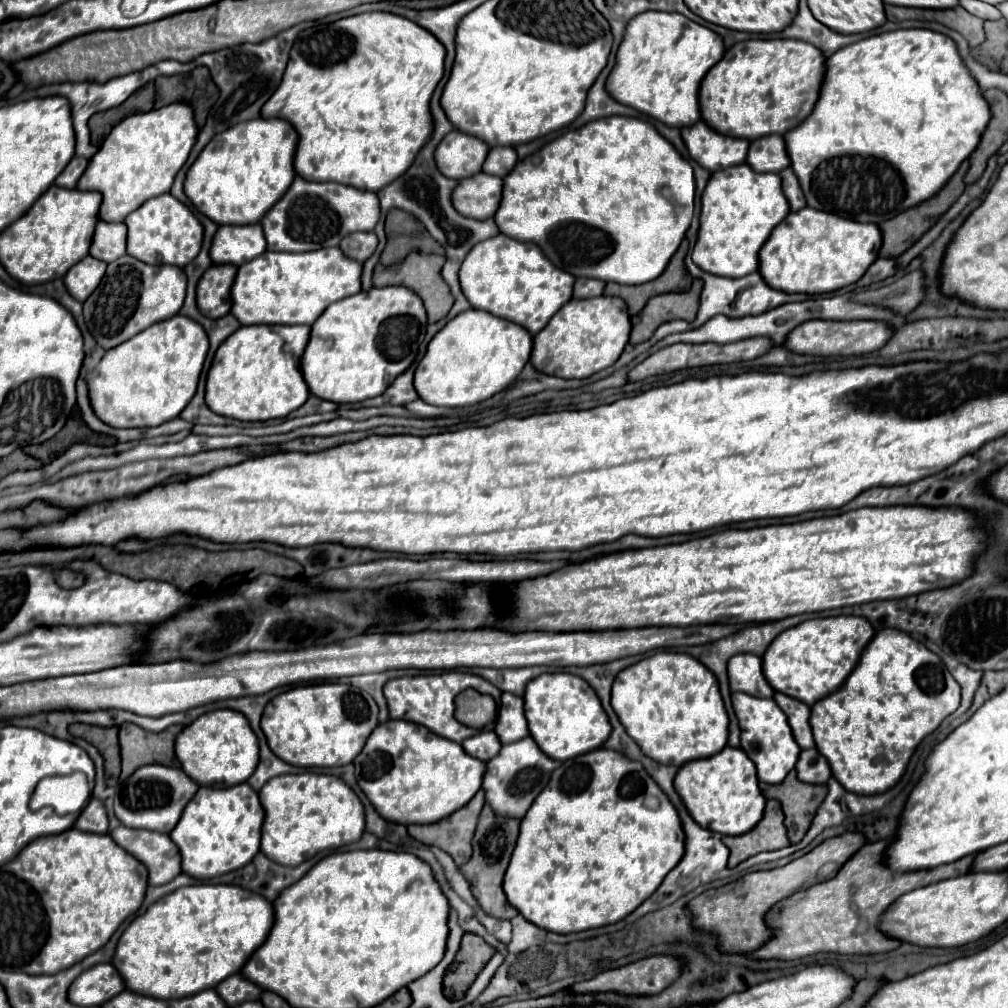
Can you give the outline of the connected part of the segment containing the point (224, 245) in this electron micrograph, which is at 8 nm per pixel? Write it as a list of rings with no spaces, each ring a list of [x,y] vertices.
[[[260,224],[220,226],[214,234],[210,258],[214,264],[240,266],[266,250],[266,240]]]

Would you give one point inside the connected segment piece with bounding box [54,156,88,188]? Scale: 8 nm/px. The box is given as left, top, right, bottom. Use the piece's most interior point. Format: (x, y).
(71, 174)

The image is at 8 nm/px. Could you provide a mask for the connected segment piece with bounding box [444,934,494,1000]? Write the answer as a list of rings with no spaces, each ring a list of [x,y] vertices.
[[[464,934],[454,964],[444,974],[444,996],[448,1000],[464,998],[478,972],[492,958],[494,948],[476,934]]]

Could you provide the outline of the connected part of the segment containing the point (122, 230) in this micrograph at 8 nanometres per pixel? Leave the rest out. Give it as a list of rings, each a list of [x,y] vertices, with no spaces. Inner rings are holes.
[[[98,222],[90,246],[90,256],[102,262],[114,262],[114,258],[120,258],[124,254],[126,254],[126,226],[122,222],[120,224]]]

